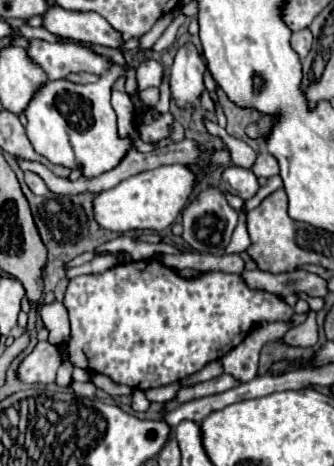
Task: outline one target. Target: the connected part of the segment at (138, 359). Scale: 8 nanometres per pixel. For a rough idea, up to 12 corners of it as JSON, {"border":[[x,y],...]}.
{"border":[[154,258],[72,278],[68,340],[20,382],[70,360],[150,390],[220,360],[280,296],[240,274],[184,278]]}

